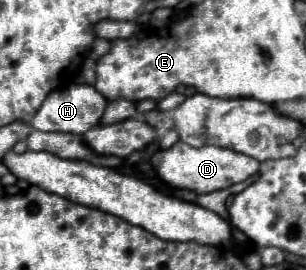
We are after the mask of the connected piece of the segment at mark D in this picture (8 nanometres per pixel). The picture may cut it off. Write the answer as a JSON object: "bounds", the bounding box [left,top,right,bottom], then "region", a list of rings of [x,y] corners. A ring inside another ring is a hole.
{"bounds":[150,142,260,194],"region":[[[176,142],[170,150],[164,152],[156,152],[150,158],[150,164],[154,166],[156,174],[160,176],[162,182],[166,182],[172,188],[186,188],[186,190],[194,190],[198,194],[206,194],[206,192],[214,192],[214,190],[222,190],[228,188],[232,184],[240,184],[246,178],[254,176],[260,168],[260,162],[234,152],[234,150],[226,150],[220,146],[202,146],[202,148],[192,148],[184,142]]]}

